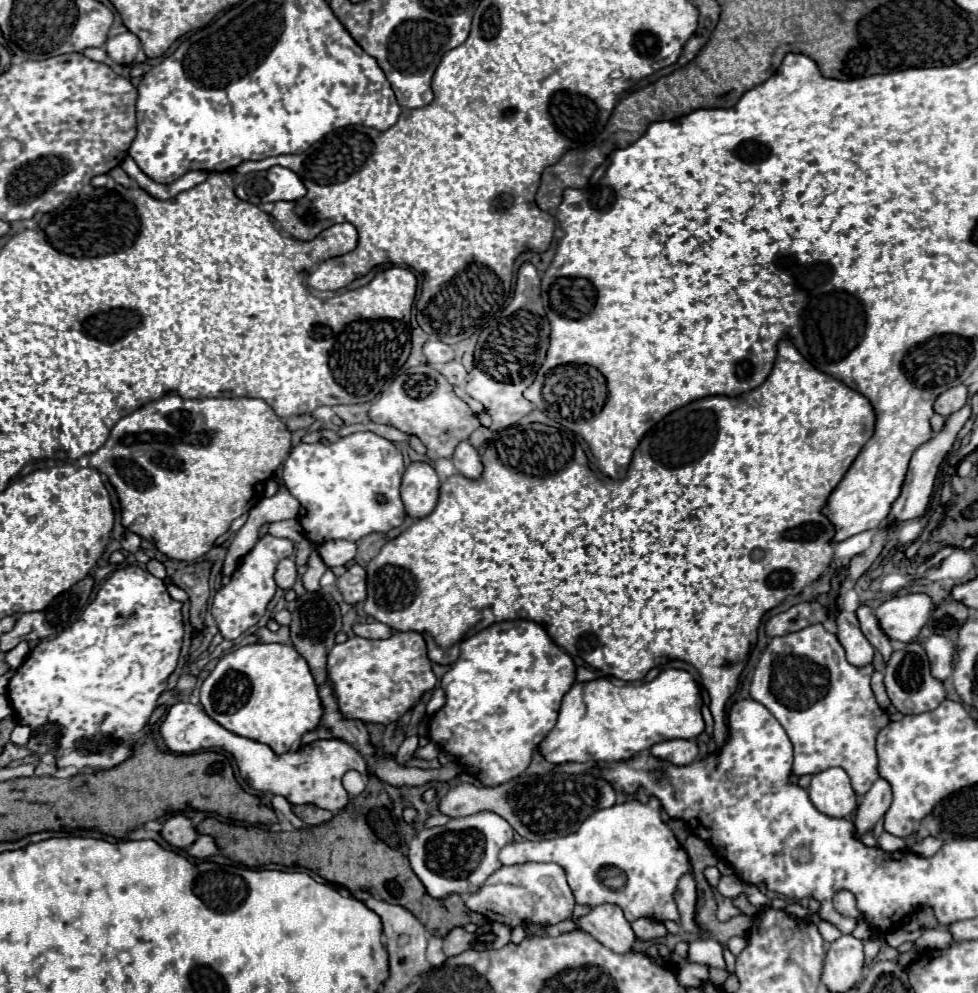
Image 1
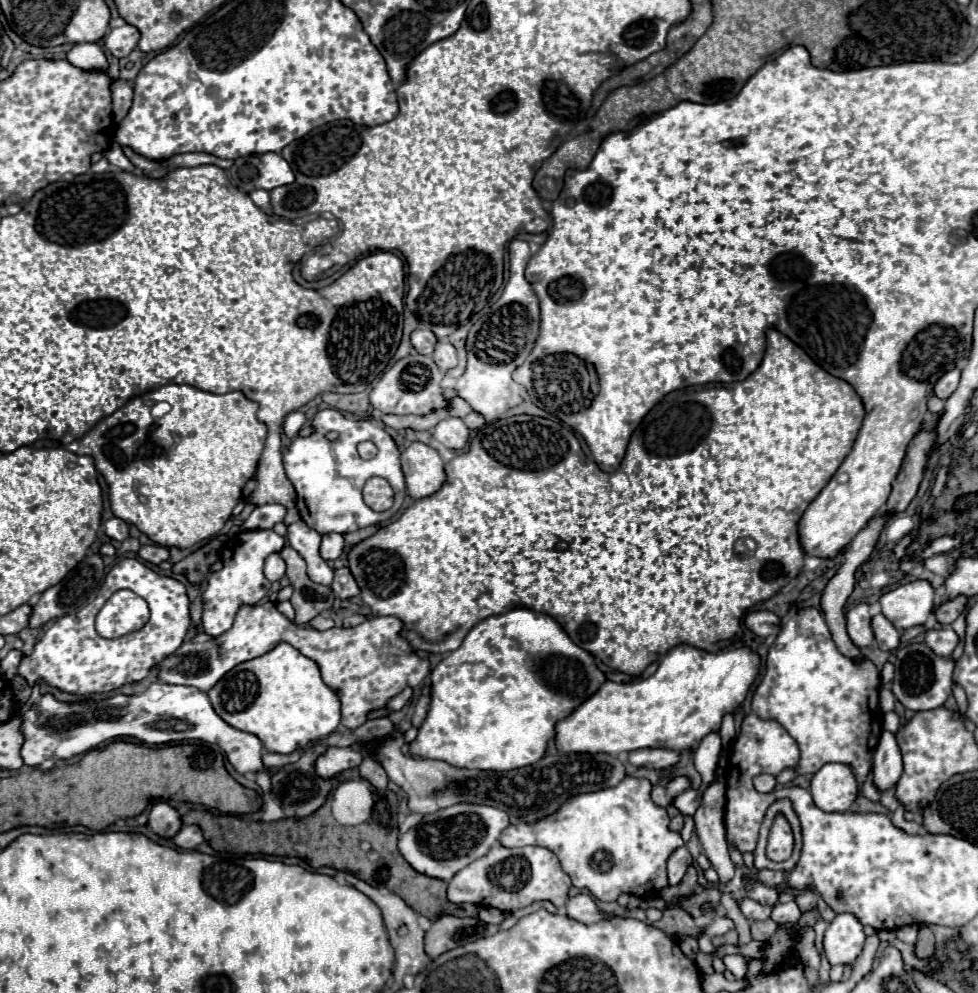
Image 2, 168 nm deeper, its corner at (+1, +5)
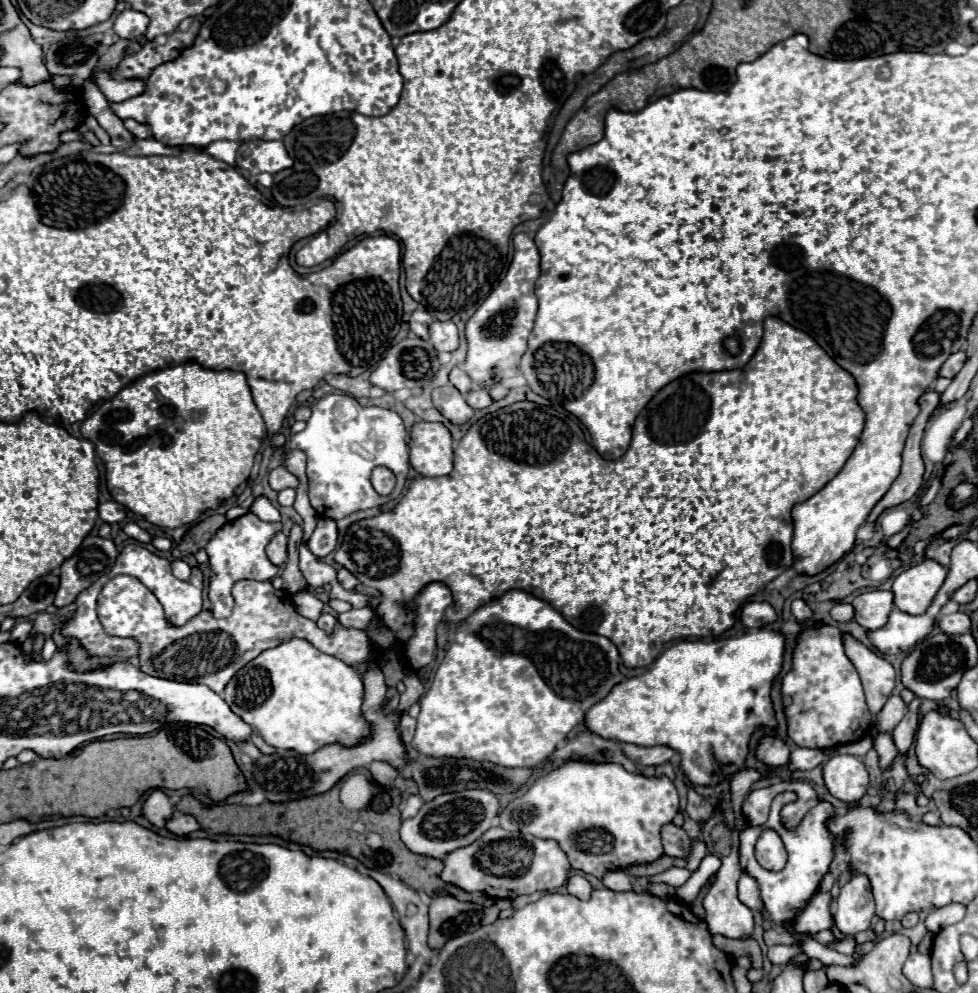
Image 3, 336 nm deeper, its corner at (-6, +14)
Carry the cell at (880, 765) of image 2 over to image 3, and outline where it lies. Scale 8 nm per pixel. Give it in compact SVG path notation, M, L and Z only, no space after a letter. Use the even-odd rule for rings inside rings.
M914 698L914 702L908 706L906 716L902 718L902 722L890 732L892 734L892 740L896 742L896 748L900 750L900 758L908 756L908 750L912 746L914 732L918 728L918 708L920 708L920 700Z

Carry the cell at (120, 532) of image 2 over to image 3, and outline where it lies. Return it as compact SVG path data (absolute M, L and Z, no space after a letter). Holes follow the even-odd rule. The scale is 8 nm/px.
M104 502L104 504L100 504L98 506L98 514L100 514L100 520L106 522L106 524L122 522L126 518L126 510L118 502Z

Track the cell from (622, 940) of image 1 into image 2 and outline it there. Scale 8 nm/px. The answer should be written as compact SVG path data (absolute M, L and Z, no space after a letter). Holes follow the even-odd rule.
M575 895L575 897L569 897L567 901L567 915L571 919L577 919L585 925L591 925L591 923L597 923L599 919L603 919L601 911L597 909L597 905L593 903L593 899L589 895Z

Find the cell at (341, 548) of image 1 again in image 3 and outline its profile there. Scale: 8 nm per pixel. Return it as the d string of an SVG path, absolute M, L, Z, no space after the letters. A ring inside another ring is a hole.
M320 518L314 534L308 540L308 548L312 550L314 556L324 558L328 556L338 544L338 528L336 522L330 518Z

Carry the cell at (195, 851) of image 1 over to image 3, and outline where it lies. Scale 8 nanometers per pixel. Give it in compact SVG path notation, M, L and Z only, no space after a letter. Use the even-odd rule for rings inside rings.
M176 812L176 814L168 820L166 828L168 828L174 836L180 836L180 838L182 838L182 836L188 836L188 834L200 830L200 824L198 824L198 820L196 820L194 816L188 816L188 814L180 814L180 812Z

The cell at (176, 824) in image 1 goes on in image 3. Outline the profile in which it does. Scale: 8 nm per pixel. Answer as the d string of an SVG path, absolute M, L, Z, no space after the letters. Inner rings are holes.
M154 790L146 802L144 802L144 816L156 826L156 828L164 828L166 822L172 818L176 806L170 802L170 798L162 792L162 790Z

